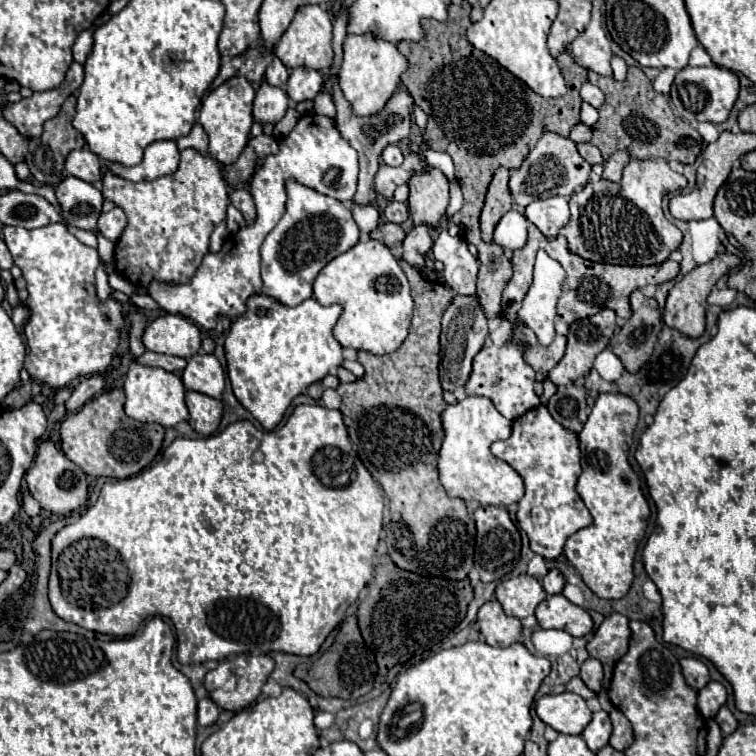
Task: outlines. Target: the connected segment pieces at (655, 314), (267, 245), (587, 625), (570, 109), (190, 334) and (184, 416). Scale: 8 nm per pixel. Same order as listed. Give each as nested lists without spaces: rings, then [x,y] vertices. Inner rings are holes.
[[[634,291],[630,297],[632,317],[618,329],[610,345],[614,355],[618,355],[628,373],[636,373],[650,357],[656,339],[662,329],[660,307],[656,299],[648,299],[642,291]]]
[[[288,183],[286,191],[286,213],[280,219],[280,225],[276,225],[264,239],[260,249],[264,281],[262,293],[294,307],[312,297],[312,283],[320,269],[358,243],[358,225],[352,219],[352,211],[338,199],[318,195],[318,191],[310,191],[300,183]]]
[[[552,595],[548,597],[546,601],[542,601],[538,607],[536,607],[536,619],[538,623],[544,627],[544,629],[562,629],[562,631],[568,631],[572,637],[584,637],[592,631],[594,627],[594,621],[590,617],[590,613],[574,603],[570,603],[564,595]]]
[[[468,1],[450,5],[446,23],[422,19],[420,25],[424,29],[422,41],[398,43],[398,49],[410,63],[408,71],[402,75],[402,83],[410,95],[414,95],[416,105],[428,115],[422,133],[424,141],[428,141],[430,149],[448,153],[454,161],[454,175],[464,193],[464,207],[452,221],[462,229],[464,241],[478,249],[480,271],[476,295],[486,319],[494,319],[500,315],[500,297],[506,283],[512,279],[512,265],[510,259],[502,255],[502,249],[490,249],[490,245],[482,241],[478,217],[484,207],[486,189],[498,167],[518,169],[542,133],[552,131],[562,137],[570,135],[572,127],[580,123],[580,87],[588,79],[588,73],[568,53],[558,55],[556,62],[568,85],[568,93],[558,99],[544,99],[466,41],[466,29],[472,25]]]
[[[160,315],[144,331],[144,345],[150,351],[190,359],[202,345],[200,329],[182,315]]]
[[[132,311],[128,317],[136,317],[132,319],[132,327],[130,327],[130,355],[132,355],[132,363],[130,363],[130,371],[126,375],[124,381],[124,393],[126,393],[126,415],[142,421],[142,423],[160,423],[164,427],[176,427],[182,421],[188,421],[188,409],[186,409],[186,389],[182,385],[182,379],[176,377],[174,373],[160,369],[160,367],[146,367],[136,363],[136,359],[144,353],[144,345],[142,345],[142,331],[144,331],[144,323],[140,317],[144,317],[140,311]]]

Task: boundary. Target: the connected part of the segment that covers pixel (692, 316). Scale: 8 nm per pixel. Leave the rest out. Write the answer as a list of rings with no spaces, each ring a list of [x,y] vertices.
[[[718,255],[716,259],[712,259],[710,263],[706,265],[698,265],[696,269],[692,269],[684,279],[680,279],[668,293],[668,301],[666,301],[666,307],[664,307],[664,323],[672,329],[678,329],[680,333],[696,339],[704,333],[706,329],[706,297],[710,295],[712,287],[716,285],[716,281],[720,277],[724,277],[730,269],[738,267],[740,265],[740,259],[736,255]]]

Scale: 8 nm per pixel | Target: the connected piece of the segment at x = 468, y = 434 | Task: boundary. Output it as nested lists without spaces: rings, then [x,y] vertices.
[[[466,397],[458,401],[456,405],[450,405],[442,413],[442,425],[444,425],[444,443],[440,449],[438,457],[438,471],[440,471],[440,483],[446,489],[450,497],[460,497],[464,501],[476,499],[480,505],[504,505],[508,507],[510,503],[518,503],[524,495],[524,481],[518,475],[516,469],[512,469],[506,461],[500,461],[490,453],[490,445],[498,439],[508,439],[512,433],[512,421],[508,421],[504,415],[500,415],[494,407],[494,403],[488,397]]]

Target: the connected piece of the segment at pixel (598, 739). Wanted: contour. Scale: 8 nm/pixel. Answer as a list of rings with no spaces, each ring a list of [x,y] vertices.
[[[606,711],[594,713],[590,725],[582,733],[582,737],[586,739],[590,751],[594,751],[594,753],[608,745],[610,735],[612,735],[612,723],[610,723],[610,717],[608,717]]]

